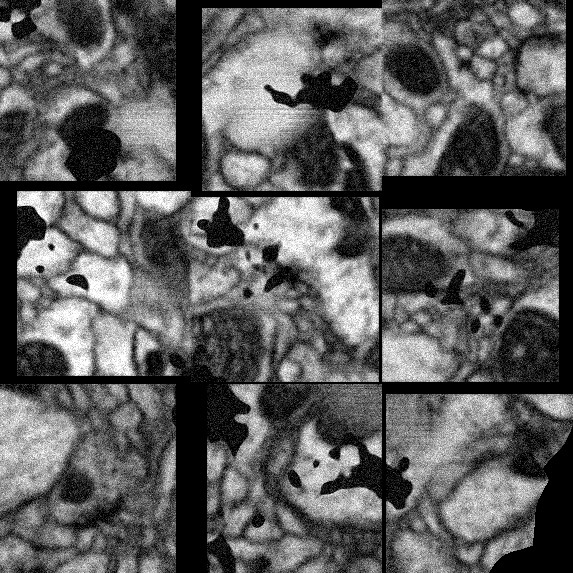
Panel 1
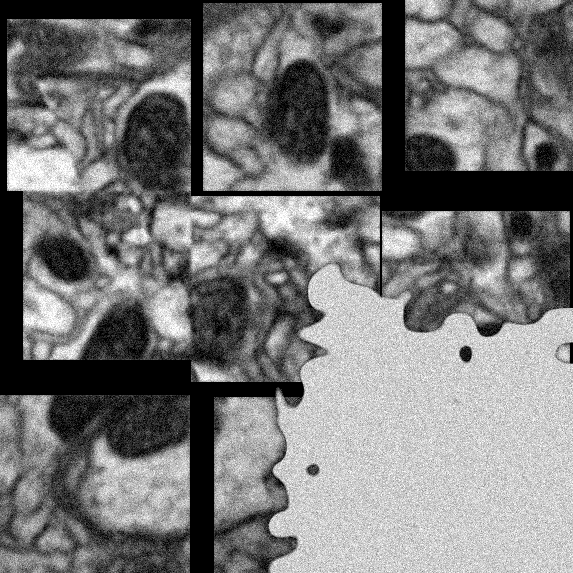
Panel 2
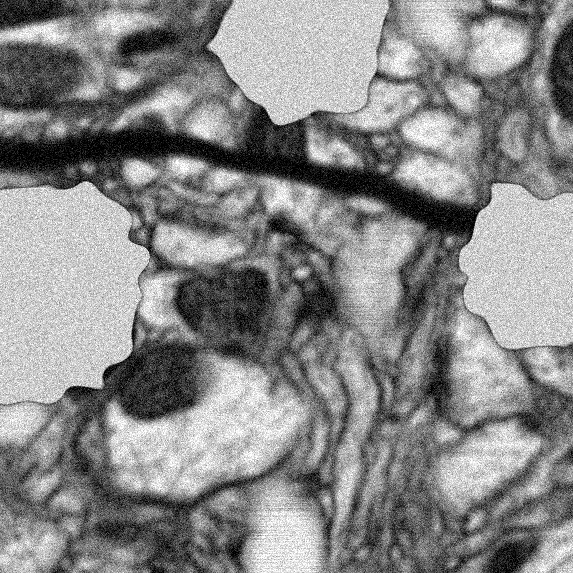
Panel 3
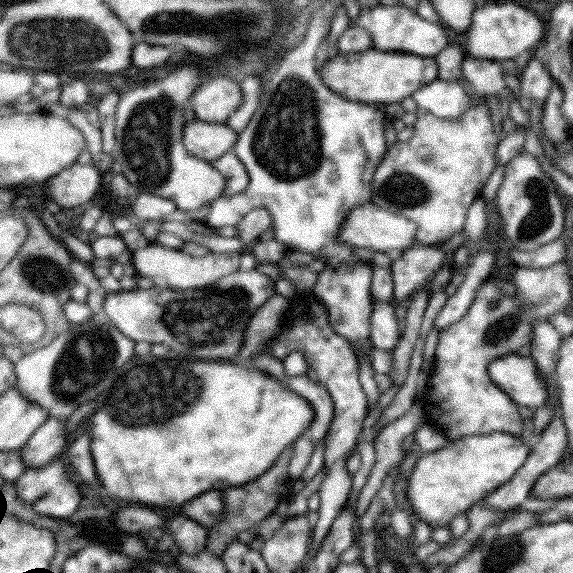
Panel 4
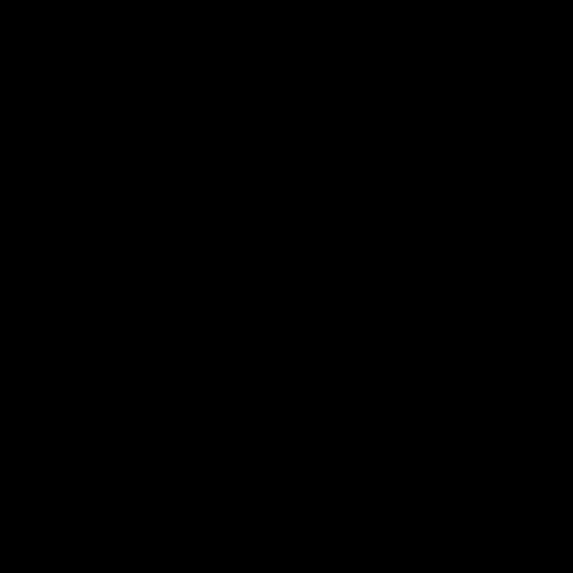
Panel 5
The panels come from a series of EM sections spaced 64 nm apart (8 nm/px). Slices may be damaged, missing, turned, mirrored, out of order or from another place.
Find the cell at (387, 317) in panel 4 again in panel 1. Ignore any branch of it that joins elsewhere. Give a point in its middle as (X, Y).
(328, 220)

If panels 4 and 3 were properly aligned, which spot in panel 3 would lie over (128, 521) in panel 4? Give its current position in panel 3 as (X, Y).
(142, 515)

